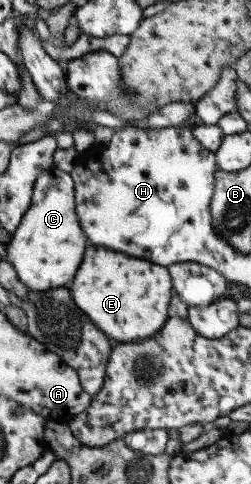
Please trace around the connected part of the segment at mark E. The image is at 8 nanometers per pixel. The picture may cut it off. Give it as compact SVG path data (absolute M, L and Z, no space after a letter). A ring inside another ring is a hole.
M86 247L83 264L69 285L77 306L91 318L91 322L119 343L142 341L157 334L168 320L172 297L172 278L168 268L147 260L127 256L109 248ZM85 270L87 280L85 282ZM111 280L111 282L103 282Z

